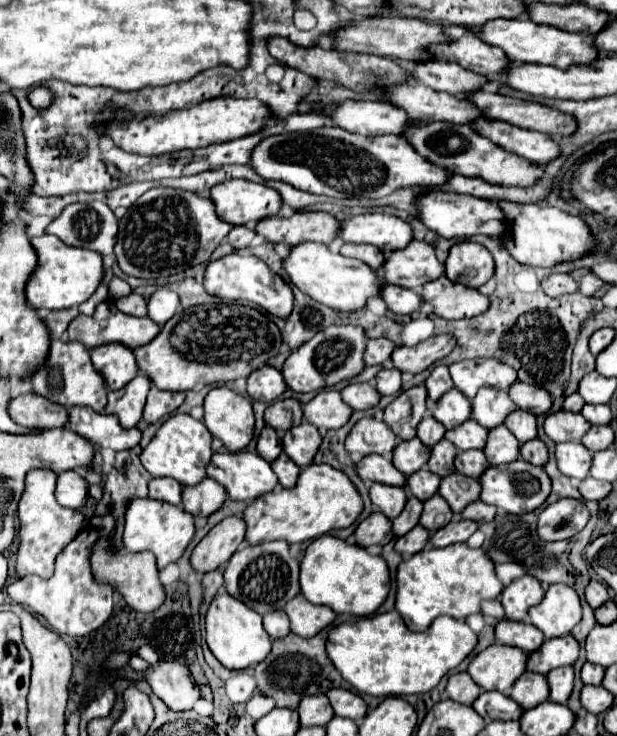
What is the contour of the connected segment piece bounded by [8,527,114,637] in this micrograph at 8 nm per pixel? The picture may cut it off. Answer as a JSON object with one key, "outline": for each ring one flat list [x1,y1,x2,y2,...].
{"outline":[[84,527,56,557,56,569,50,579,22,577,22,579,14,581,12,585,8,585,8,597,14,603,44,617,48,621,48,625,60,635,86,637,92,631,100,629,112,615,114,591,108,585,98,585,92,581,88,549,96,539,98,539,96,531,92,527]]}

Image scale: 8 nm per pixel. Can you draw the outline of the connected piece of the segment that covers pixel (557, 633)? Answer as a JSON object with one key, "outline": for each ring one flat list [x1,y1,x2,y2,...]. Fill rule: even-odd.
{"outline":[[564,583,550,585,544,599,528,609,528,621,538,627,546,639,568,635,580,619,580,597]]}

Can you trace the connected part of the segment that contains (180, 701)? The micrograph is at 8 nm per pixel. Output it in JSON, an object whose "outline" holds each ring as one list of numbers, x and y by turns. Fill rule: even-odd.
{"outline":[[160,661,144,671,154,695,158,695,172,711,192,709,194,701,200,697,198,685,192,681,190,671,176,661]]}

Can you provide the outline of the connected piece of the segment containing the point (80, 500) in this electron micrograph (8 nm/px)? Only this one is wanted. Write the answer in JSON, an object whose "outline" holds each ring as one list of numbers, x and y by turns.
{"outline":[[64,471,58,475,56,499,62,507,78,509,86,503,86,495,88,495,88,483,76,471]]}

